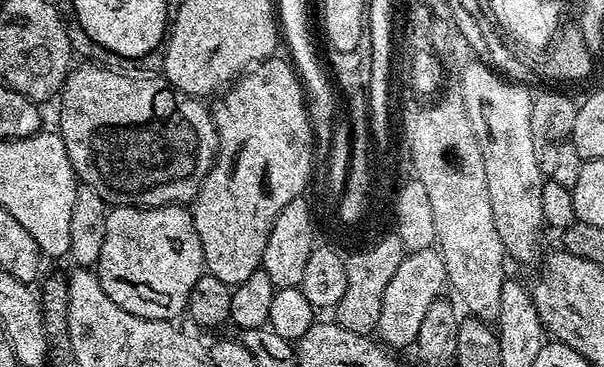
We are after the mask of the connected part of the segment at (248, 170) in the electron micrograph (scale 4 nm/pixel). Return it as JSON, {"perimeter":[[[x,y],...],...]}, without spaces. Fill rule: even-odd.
{"perimeter":[[[273,56],[249,69],[210,106],[220,147],[216,150],[216,159],[210,172],[202,180],[200,191],[190,203],[190,209],[198,240],[202,240],[207,273],[218,276],[218,280],[231,287],[242,284],[246,276],[261,269],[260,261],[262,252],[266,252],[266,240],[270,240],[270,228],[274,228],[278,212],[290,204],[292,194],[310,176],[308,164],[314,160],[314,139],[308,119],[306,91],[295,65],[287,57],[284,58]]]}

